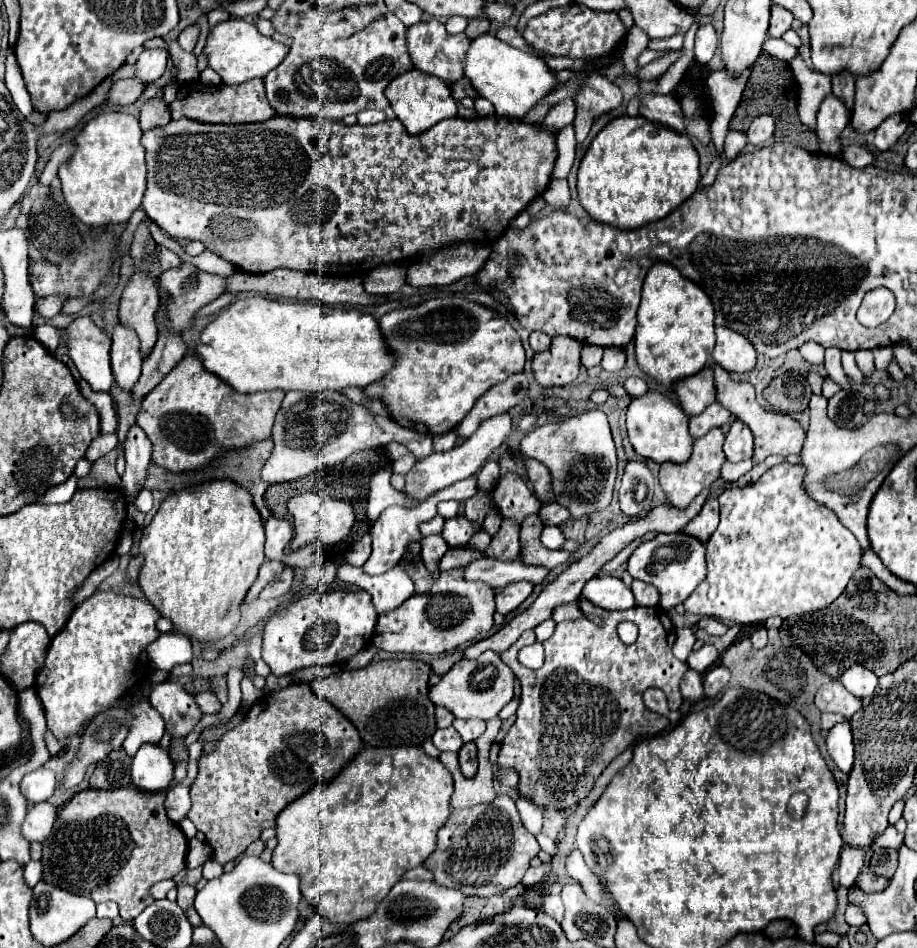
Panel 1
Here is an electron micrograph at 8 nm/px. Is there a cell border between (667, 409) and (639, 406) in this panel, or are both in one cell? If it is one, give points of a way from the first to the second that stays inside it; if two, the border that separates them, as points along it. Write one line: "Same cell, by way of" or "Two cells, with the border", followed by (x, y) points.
Same cell, by way of (653, 410)

